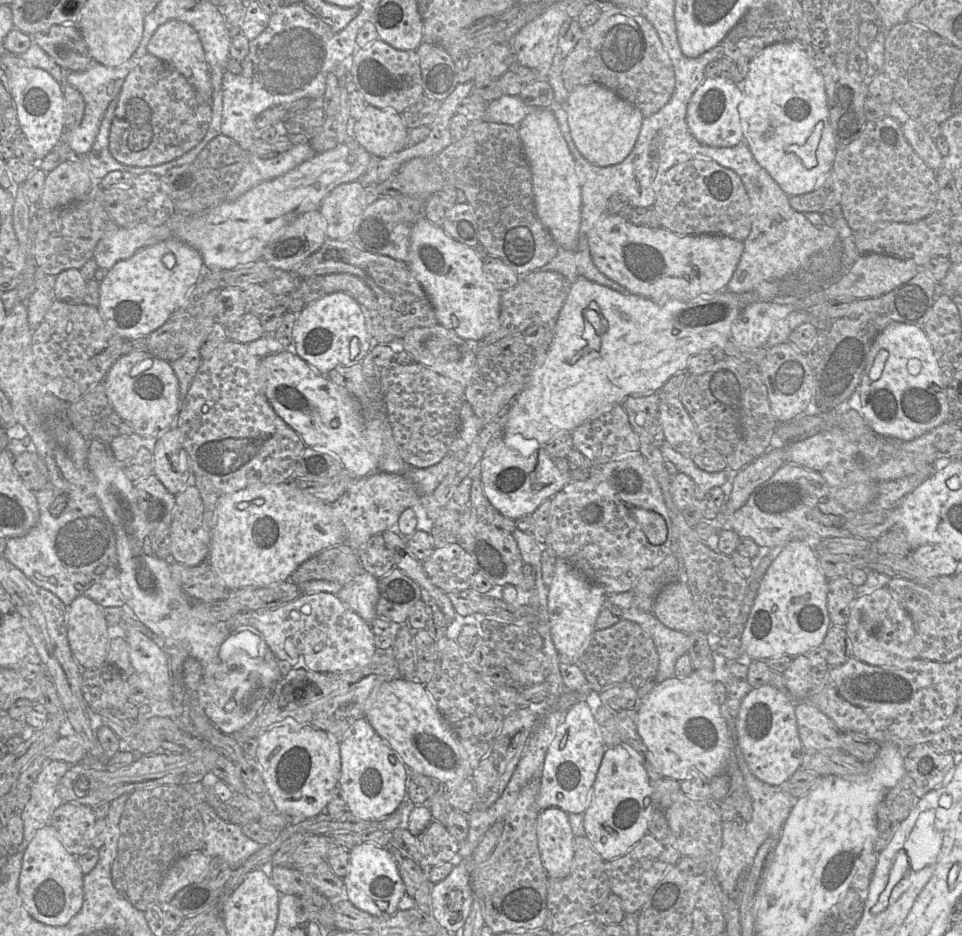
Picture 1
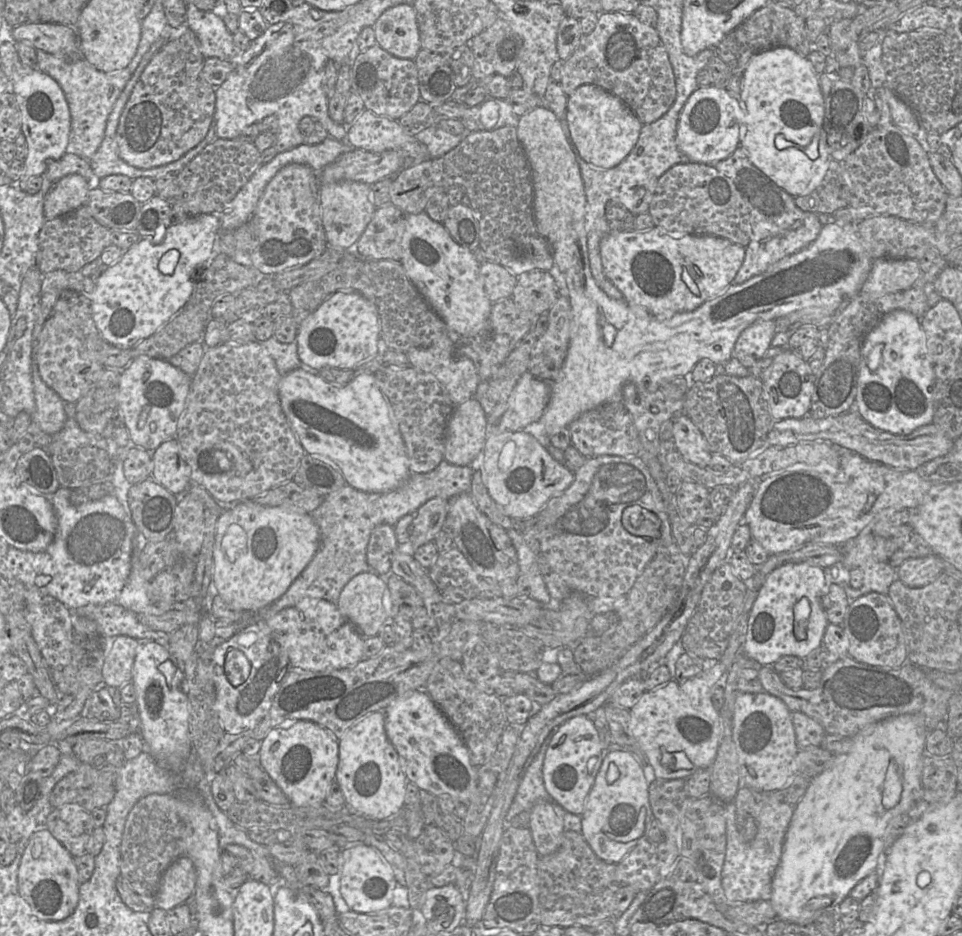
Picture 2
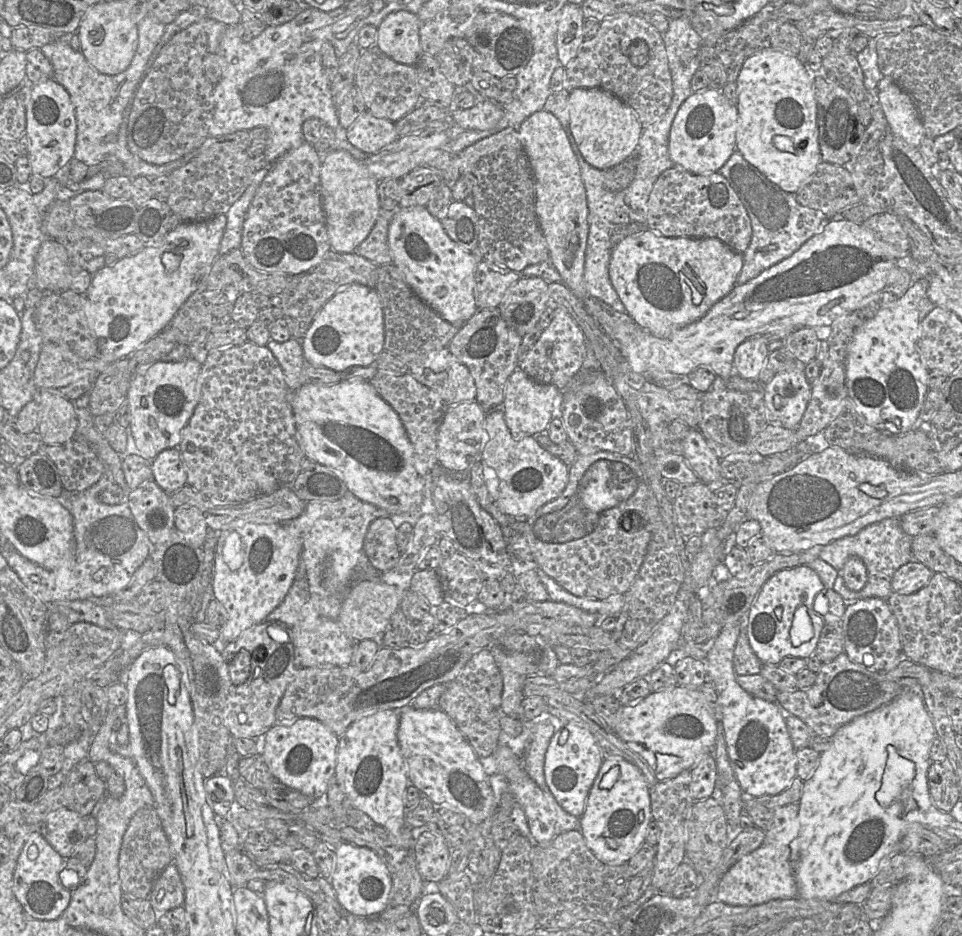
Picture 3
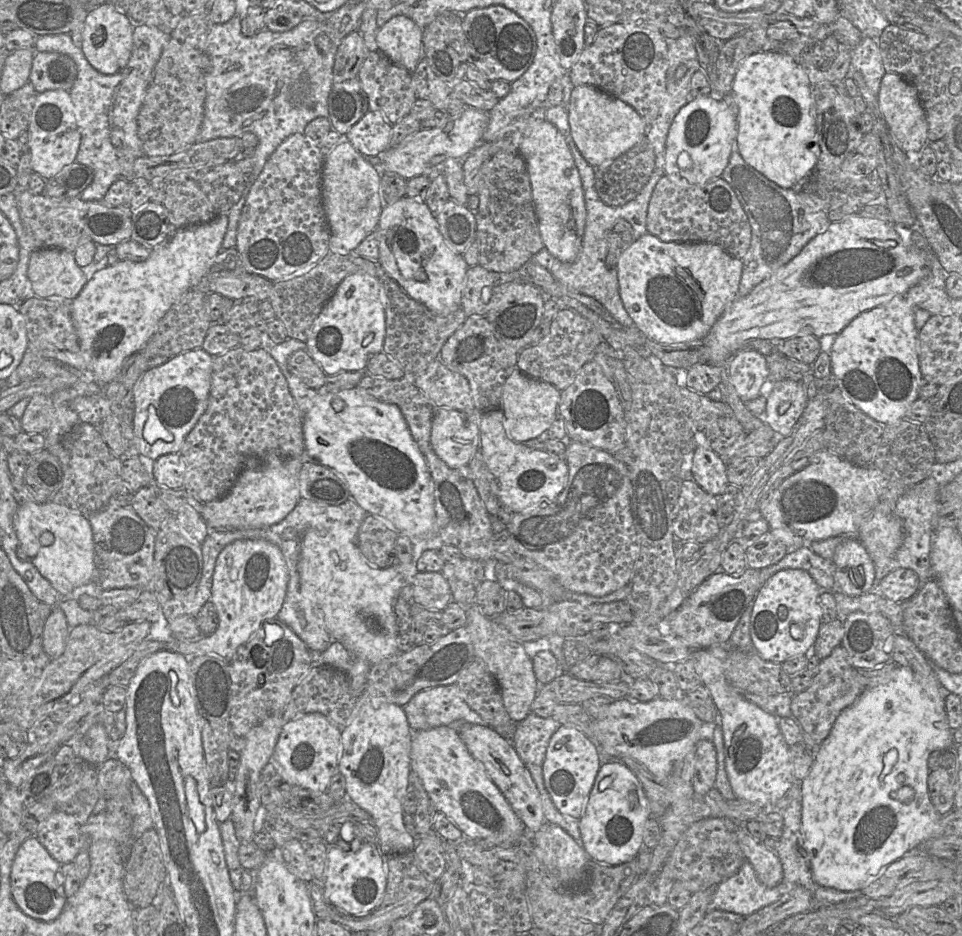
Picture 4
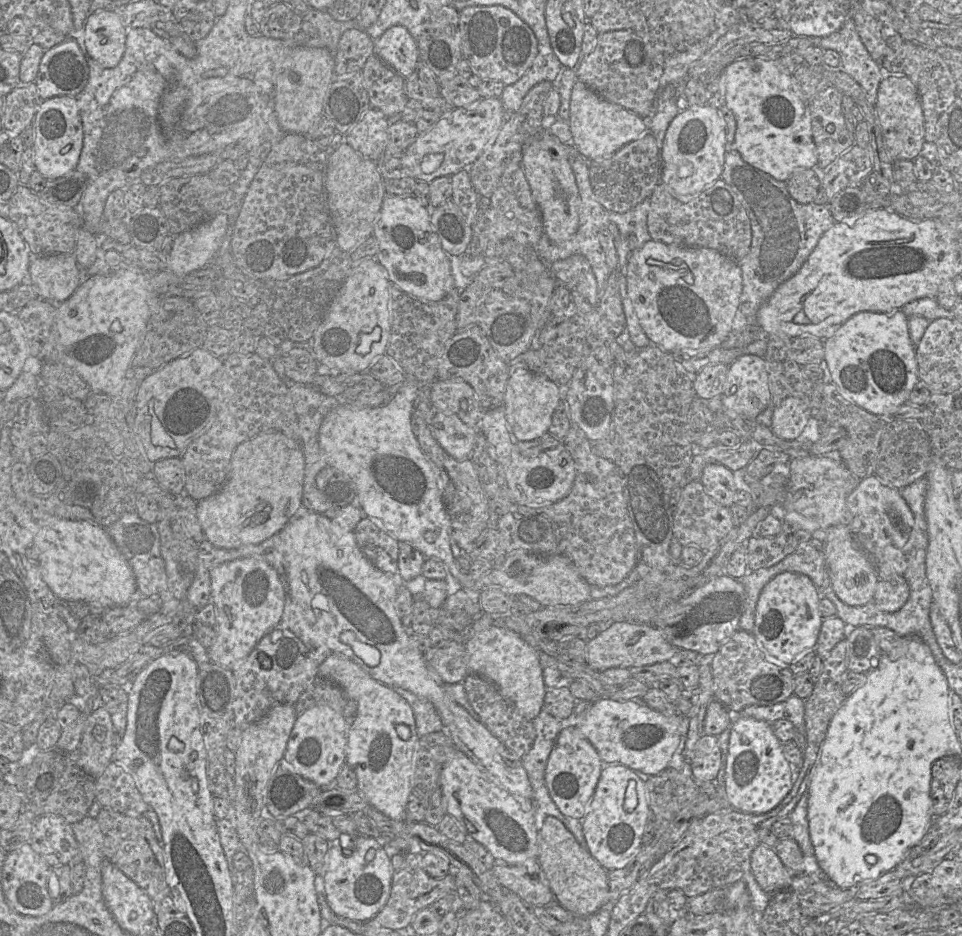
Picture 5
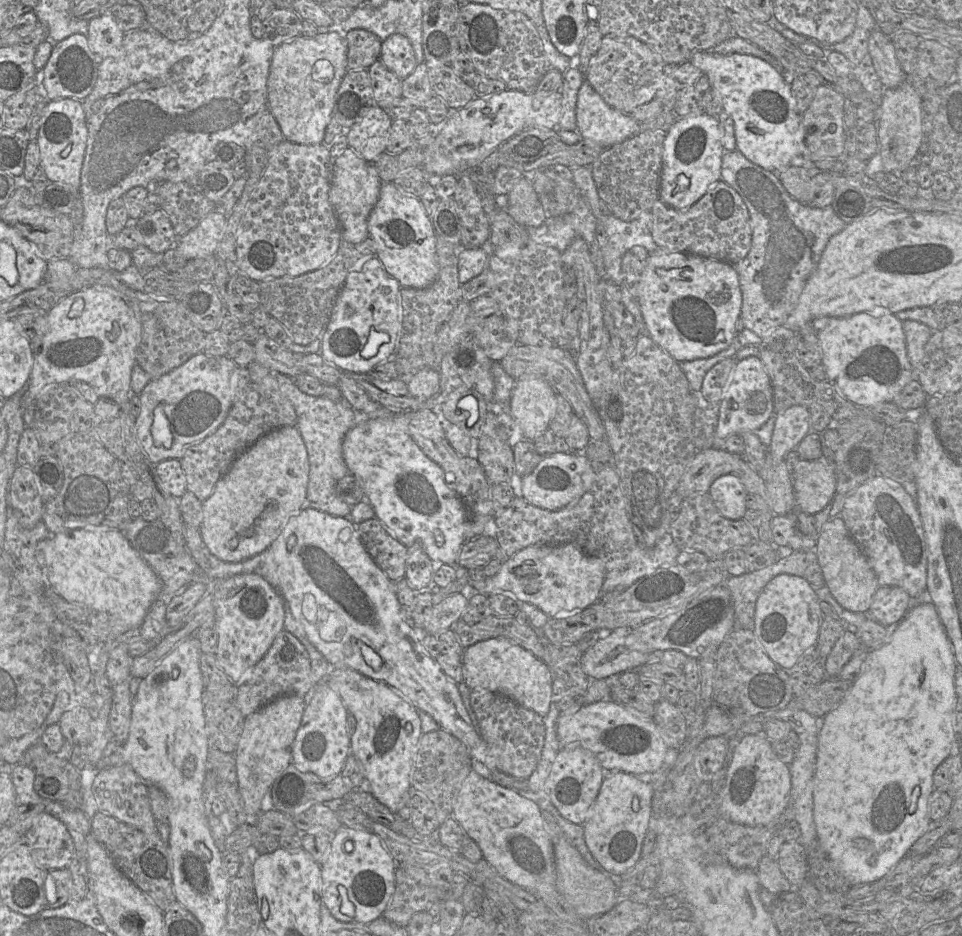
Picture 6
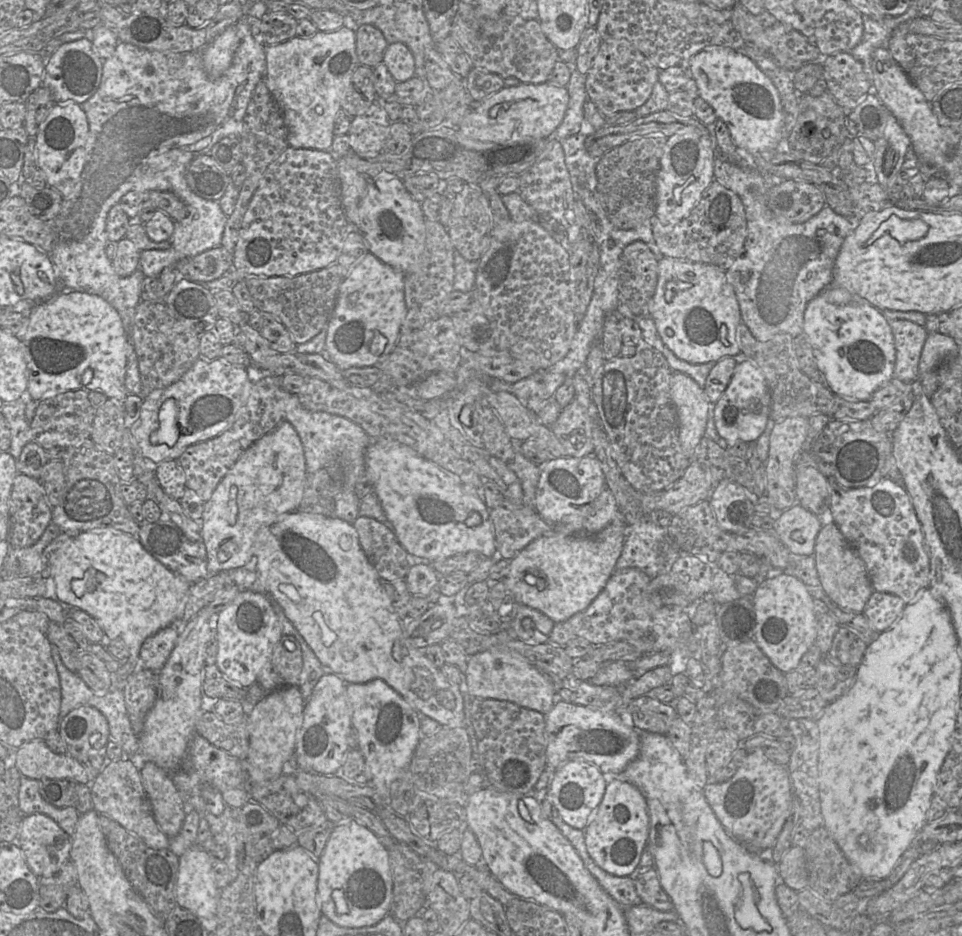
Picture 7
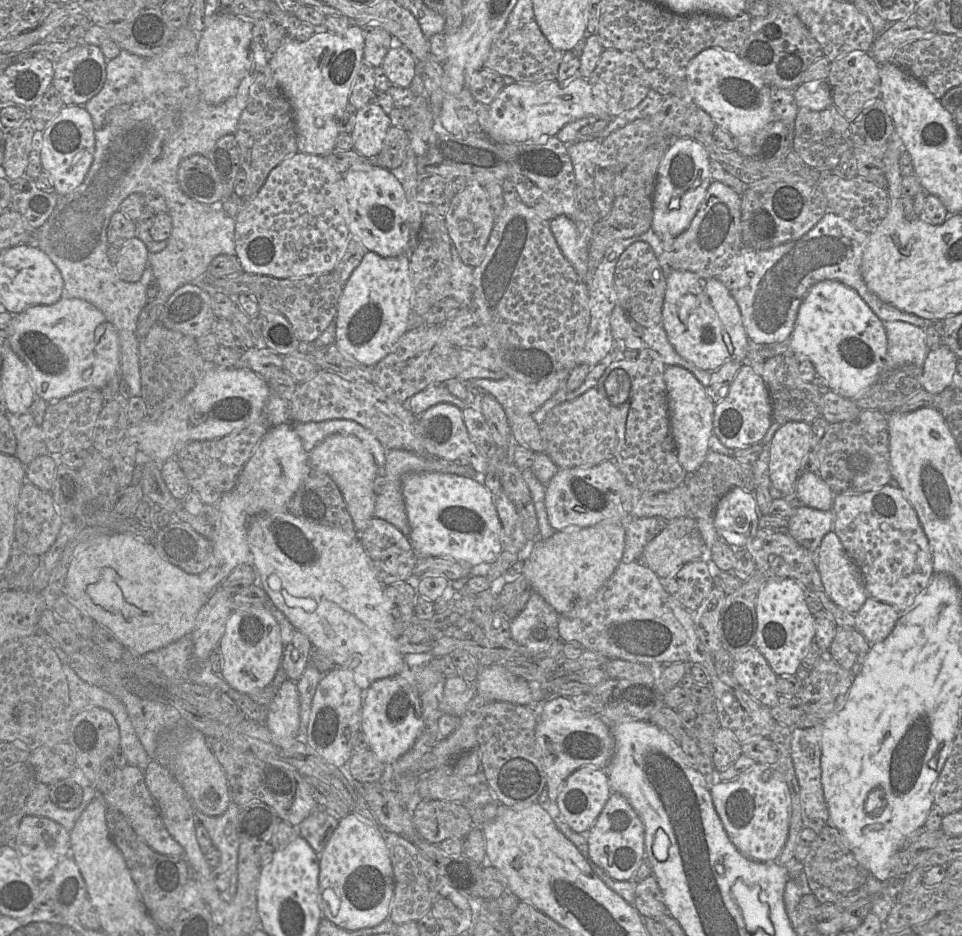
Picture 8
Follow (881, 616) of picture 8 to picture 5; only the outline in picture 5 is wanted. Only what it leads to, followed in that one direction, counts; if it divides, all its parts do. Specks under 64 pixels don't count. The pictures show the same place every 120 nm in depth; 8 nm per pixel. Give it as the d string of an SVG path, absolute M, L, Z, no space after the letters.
M891 576L891 579L879 579L876 584L873 602L886 613L901 609L907 602L910 589L904 576Z

